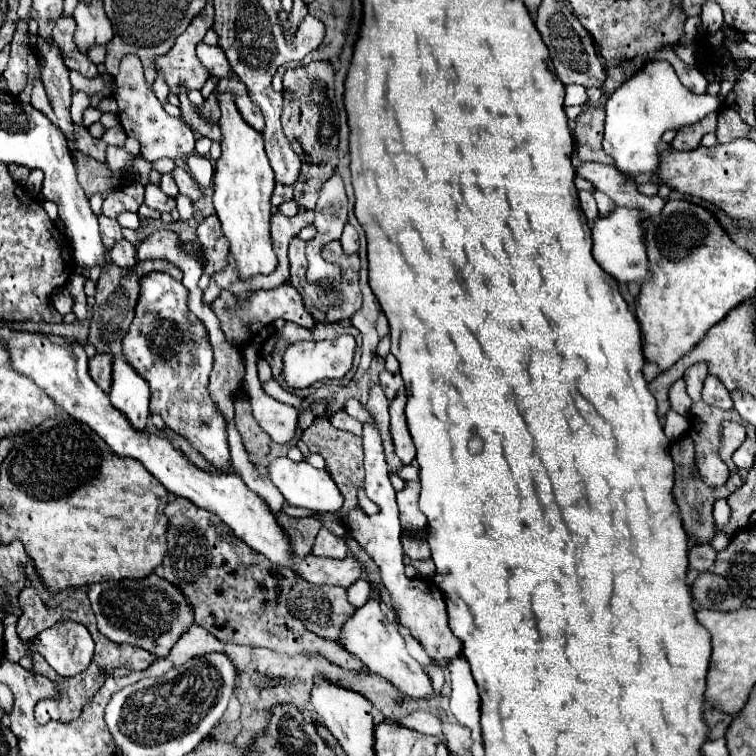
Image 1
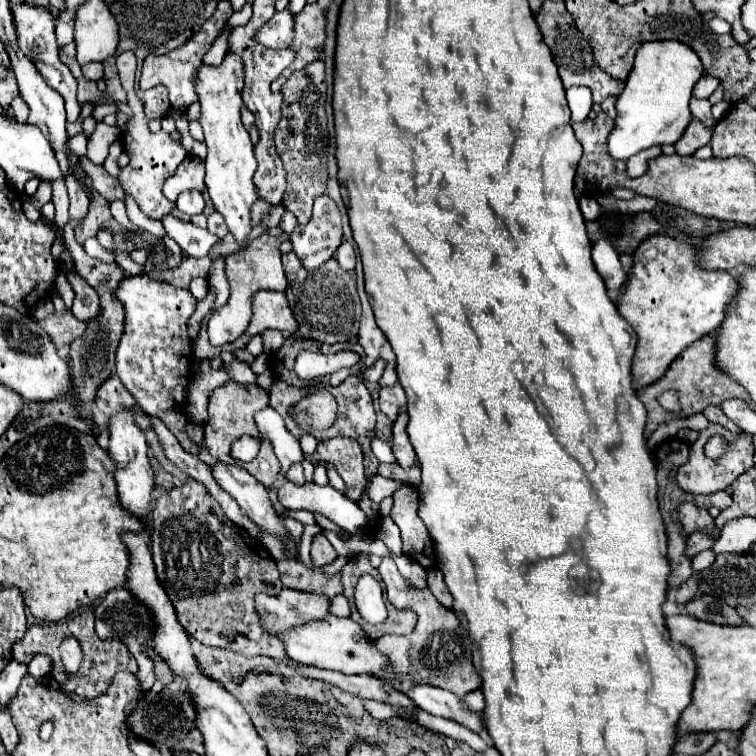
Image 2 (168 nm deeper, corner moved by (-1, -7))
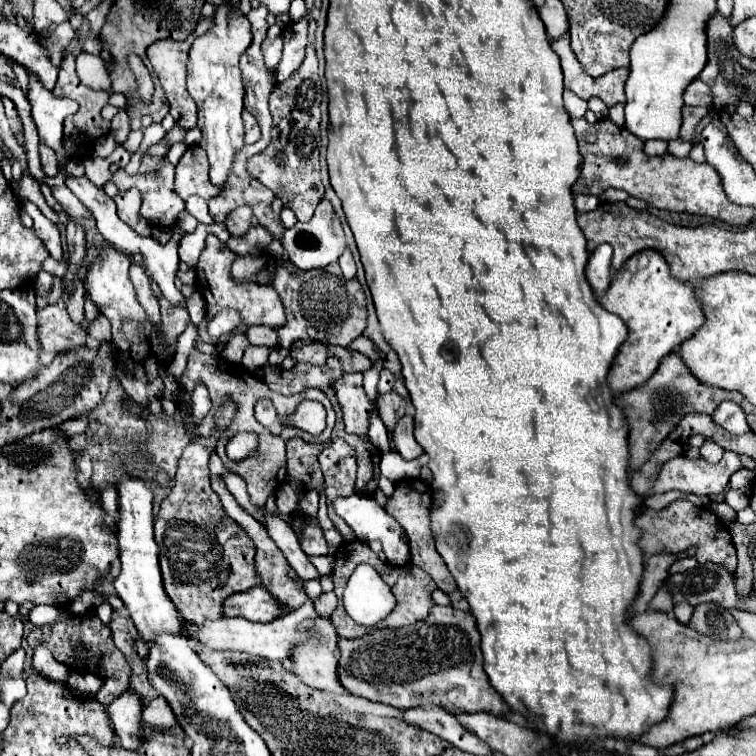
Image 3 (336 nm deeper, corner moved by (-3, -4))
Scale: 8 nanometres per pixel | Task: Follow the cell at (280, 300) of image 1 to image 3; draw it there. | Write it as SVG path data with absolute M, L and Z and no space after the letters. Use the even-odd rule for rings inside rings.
M214 235L206 237L206 247L200 255L200 261L196 265L196 287L200 287L200 293L206 299L206 317L202 319L200 327L200 337L202 341L210 341L208 337L208 321L224 307L234 307L242 315L242 331L254 327L254 325L268 325L268 327L282 327L286 323L286 313L284 305L278 297L278 293L272 287L266 285L256 285L256 283L234 283L230 275L230 265L234 261L234 253Z

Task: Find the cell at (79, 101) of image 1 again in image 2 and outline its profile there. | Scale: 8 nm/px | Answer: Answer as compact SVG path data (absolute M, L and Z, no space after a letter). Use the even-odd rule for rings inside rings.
M79 133L76 136L70 138L68 147L70 151L77 157L83 157L87 152L87 137L83 133Z

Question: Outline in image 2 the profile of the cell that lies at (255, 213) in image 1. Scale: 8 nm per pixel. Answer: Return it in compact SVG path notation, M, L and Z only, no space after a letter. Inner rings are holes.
M226 52L220 66L200 64L196 70L196 94L202 108L200 124L204 130L204 142L208 146L206 154L206 188L212 198L216 212L220 212L238 242L244 242L252 230L250 226L250 206L256 196L252 176L256 172L256 158L252 152L250 136L240 120L242 108L242 88L244 88L244 64L234 52Z

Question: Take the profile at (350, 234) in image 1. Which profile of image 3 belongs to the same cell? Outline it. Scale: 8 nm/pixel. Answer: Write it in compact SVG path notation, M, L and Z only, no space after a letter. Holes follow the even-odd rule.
M346 249L346 251L342 253L342 257L340 257L338 263L340 263L340 267L342 267L344 279L356 277L356 265L354 265L354 257L352 257L352 251L350 251L350 249Z

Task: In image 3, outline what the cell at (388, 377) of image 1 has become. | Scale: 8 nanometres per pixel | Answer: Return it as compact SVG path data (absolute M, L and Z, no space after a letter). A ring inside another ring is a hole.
M396 391L378 395L378 411L388 431L396 427L396 421L406 413L406 407L408 407L408 399L400 397Z

